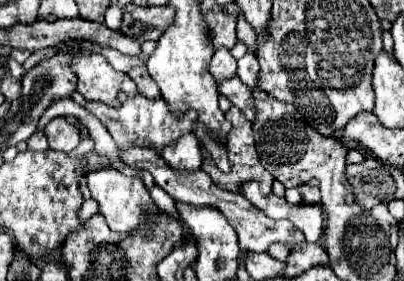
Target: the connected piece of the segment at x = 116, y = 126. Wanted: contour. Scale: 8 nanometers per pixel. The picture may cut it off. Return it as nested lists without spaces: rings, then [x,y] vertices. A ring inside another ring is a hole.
[[[74,91],[70,98],[104,122],[104,126],[110,130],[112,138],[116,140],[118,148],[128,148],[128,146],[136,144],[136,146],[144,146],[144,148],[150,146],[156,152],[162,152],[162,148],[166,144],[178,140],[186,132],[192,132],[192,124],[198,118],[198,116],[194,116],[194,110],[184,112],[182,116],[174,116],[174,112],[170,112],[170,106],[166,104],[166,100],[162,100],[162,98],[150,100],[142,94],[128,96],[120,108],[109,108],[99,102],[88,102],[78,91]]]

